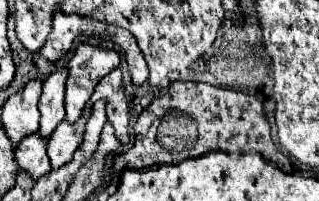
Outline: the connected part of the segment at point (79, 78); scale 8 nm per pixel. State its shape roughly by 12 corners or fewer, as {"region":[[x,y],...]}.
{"region":[[79,44],[69,60],[65,120],[75,124],[99,80],[119,66],[109,48]]}

